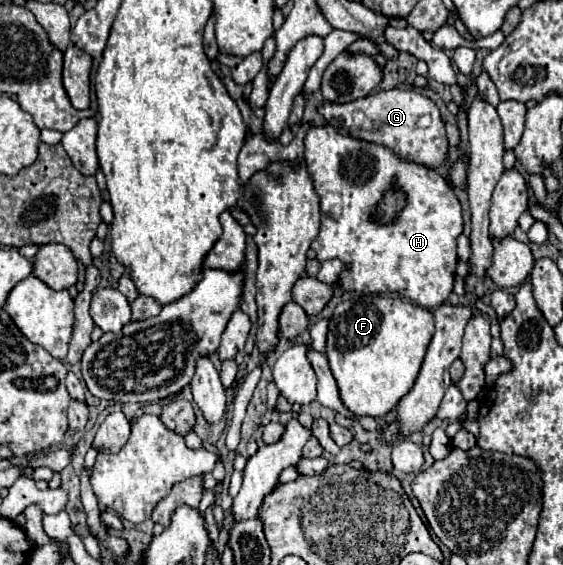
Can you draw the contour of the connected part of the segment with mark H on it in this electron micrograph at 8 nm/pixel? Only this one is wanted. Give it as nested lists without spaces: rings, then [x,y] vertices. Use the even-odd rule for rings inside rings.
[[[324,124],[324,126],[314,126],[306,140],[304,140],[304,158],[306,158],[306,168],[308,168],[308,174],[312,178],[312,184],[314,184],[314,190],[320,198],[320,210],[322,214],[330,212],[332,216],[322,216],[322,222],[320,222],[320,234],[314,238],[312,242],[312,250],[316,252],[316,258],[320,262],[326,262],[326,260],[332,260],[332,258],[340,258],[346,266],[350,266],[350,270],[342,270],[340,274],[340,286],[346,290],[346,292],[364,292],[364,294],[392,294],[392,292],[398,292],[402,298],[414,302],[414,304],[420,304],[424,308],[436,308],[440,304],[444,304],[452,292],[452,286],[454,286],[454,270],[456,270],[456,262],[458,262],[458,256],[456,256],[456,238],[462,234],[462,206],[456,198],[456,194],[452,192],[452,188],[448,186],[448,182],[432,168],[426,168],[426,166],[420,166],[420,164],[414,164],[414,162],[404,162],[400,160],[398,156],[394,156],[388,148],[380,146],[380,144],[370,144],[370,142],[364,142],[364,140],[356,140],[348,134],[338,134],[336,132],[336,126],[332,124]],[[392,182],[398,184],[398,188],[402,192],[406,192],[406,198],[408,198],[408,204],[404,206],[404,210],[398,214],[396,222],[394,224],[378,224],[374,220],[374,210],[378,206],[378,202],[382,200],[384,192],[392,186]]]

